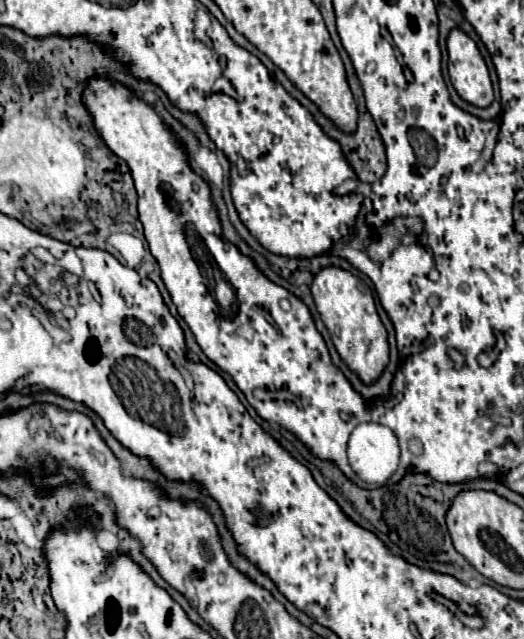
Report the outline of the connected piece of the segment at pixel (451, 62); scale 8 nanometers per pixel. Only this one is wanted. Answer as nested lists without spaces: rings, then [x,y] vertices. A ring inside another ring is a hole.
[[[460,28],[448,34],[448,72],[452,86],[466,102],[484,108],[494,100],[488,66],[476,42]]]

